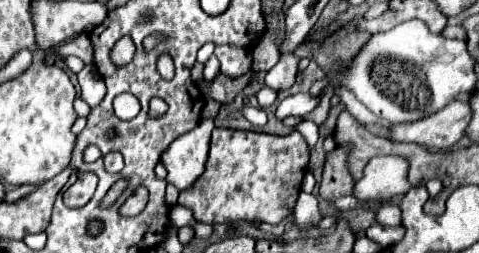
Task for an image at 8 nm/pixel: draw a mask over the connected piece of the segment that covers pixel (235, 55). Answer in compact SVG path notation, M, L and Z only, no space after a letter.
M217 45L215 55L221 61L221 73L233 78L241 77L251 71L253 51L233 45Z

